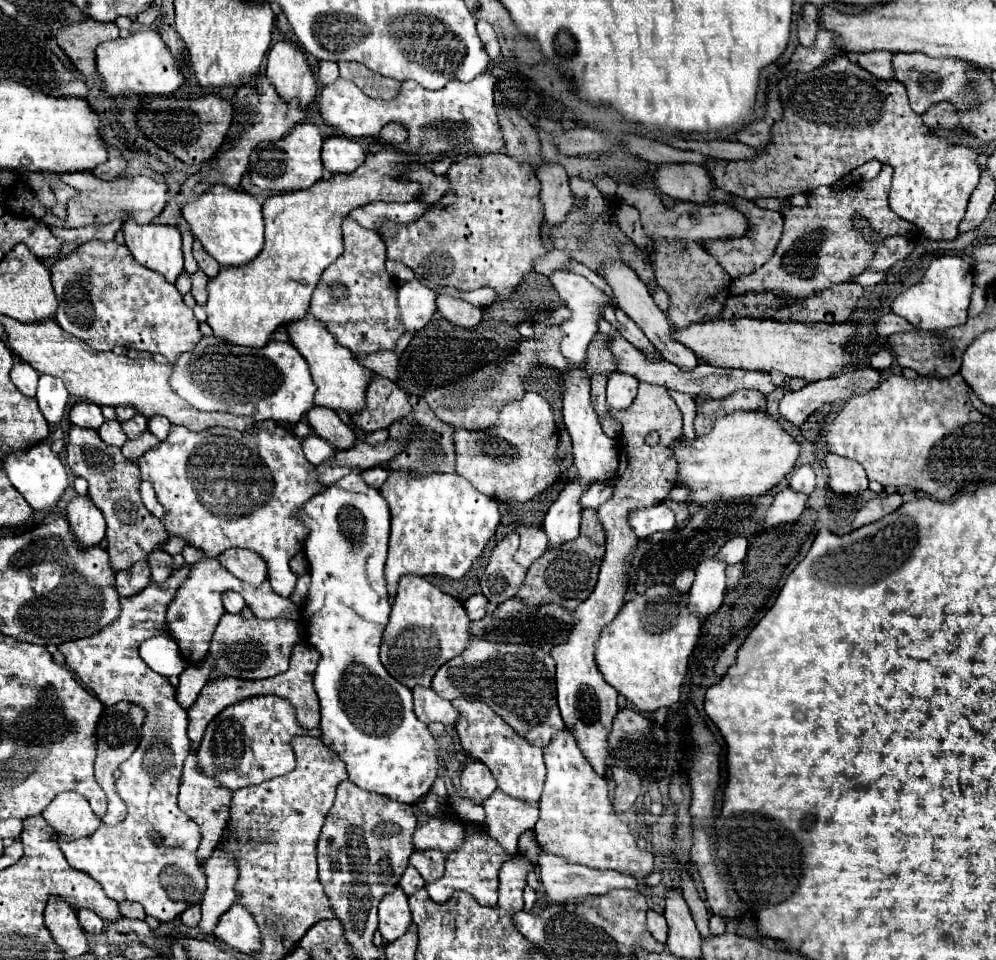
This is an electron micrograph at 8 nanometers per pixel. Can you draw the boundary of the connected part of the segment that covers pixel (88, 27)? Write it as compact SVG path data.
M89 18L79 24L67 24L67 28L57 32L59 48L83 76L95 74L95 48L115 38L119 38L119 28L115 24L101 24Z

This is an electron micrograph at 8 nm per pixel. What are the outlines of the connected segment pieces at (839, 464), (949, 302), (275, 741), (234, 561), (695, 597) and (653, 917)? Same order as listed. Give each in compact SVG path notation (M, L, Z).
M827 454L825 466L829 470L829 488L835 494L855 494L867 490L867 474L859 462Z
M939 256L931 262L925 270L923 278L909 286L903 294L899 294L893 304L891 312L909 320L919 330L945 330L967 320L967 308L971 300L971 286L973 286L973 268L961 256Z
M279 696L249 698L215 716L207 726L195 756L203 774L233 792L235 788L259 784L291 772L295 768L295 756L291 752L291 738L295 734L317 736L317 728L303 730L295 720L293 706Z
M225 550L219 558L223 568L227 568L239 580L245 580L253 586L259 586L267 578L267 566L263 558L259 558L251 550Z
M717 558L703 560L689 590L689 612L701 620L715 614L725 594L725 562Z
M655 910L647 912L647 928L653 934L655 940L665 942L667 940L667 924L665 924L665 916L657 914Z

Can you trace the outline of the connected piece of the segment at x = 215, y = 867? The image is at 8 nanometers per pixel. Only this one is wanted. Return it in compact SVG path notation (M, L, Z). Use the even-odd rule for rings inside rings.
M221 846L215 848L211 858L205 862L205 874L207 874L207 892L201 902L201 922L199 930L207 936L213 936L215 924L219 924L219 918L233 906L235 902L235 880L237 880L237 868L229 856L223 854Z

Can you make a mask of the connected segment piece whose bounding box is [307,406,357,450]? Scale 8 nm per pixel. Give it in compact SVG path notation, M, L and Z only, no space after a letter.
M313 406L307 412L307 420L311 422L313 430L335 450L349 450L357 442L353 430L347 424L343 424L343 420L335 412L329 412L329 408Z

